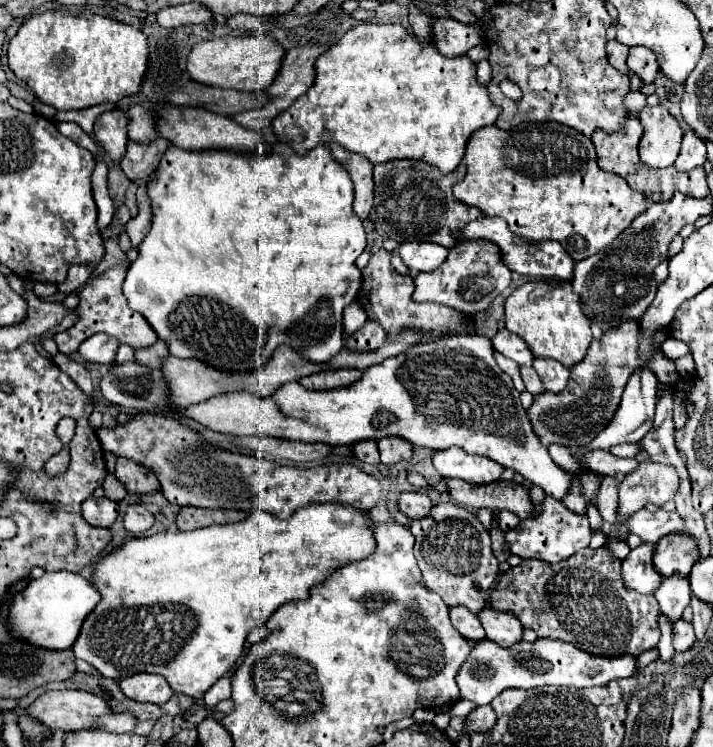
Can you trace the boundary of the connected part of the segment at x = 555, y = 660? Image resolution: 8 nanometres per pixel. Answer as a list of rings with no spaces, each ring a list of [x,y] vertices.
[[[488,639],[472,645],[472,655],[464,661],[456,675],[456,685],[460,689],[460,699],[468,699],[476,705],[488,705],[504,689],[536,689],[536,687],[596,687],[606,685],[614,679],[632,677],[638,673],[638,663],[634,655],[620,655],[620,659],[608,659],[602,655],[588,655],[572,643],[554,639],[536,639],[534,643],[520,641],[512,647],[494,645]]]

